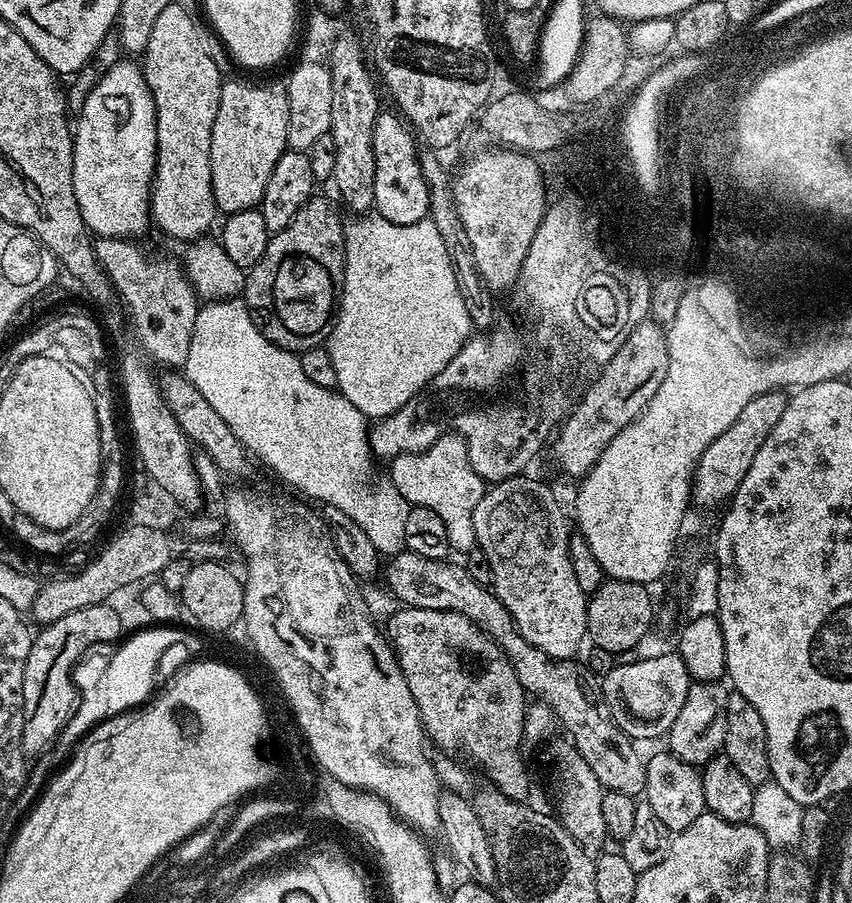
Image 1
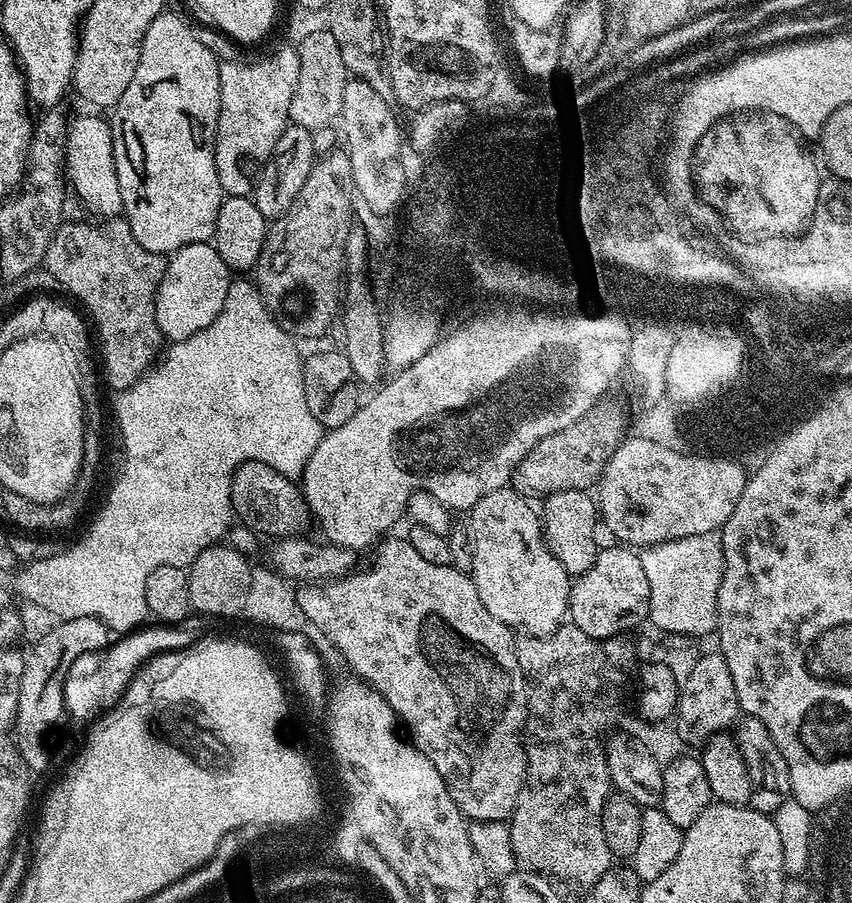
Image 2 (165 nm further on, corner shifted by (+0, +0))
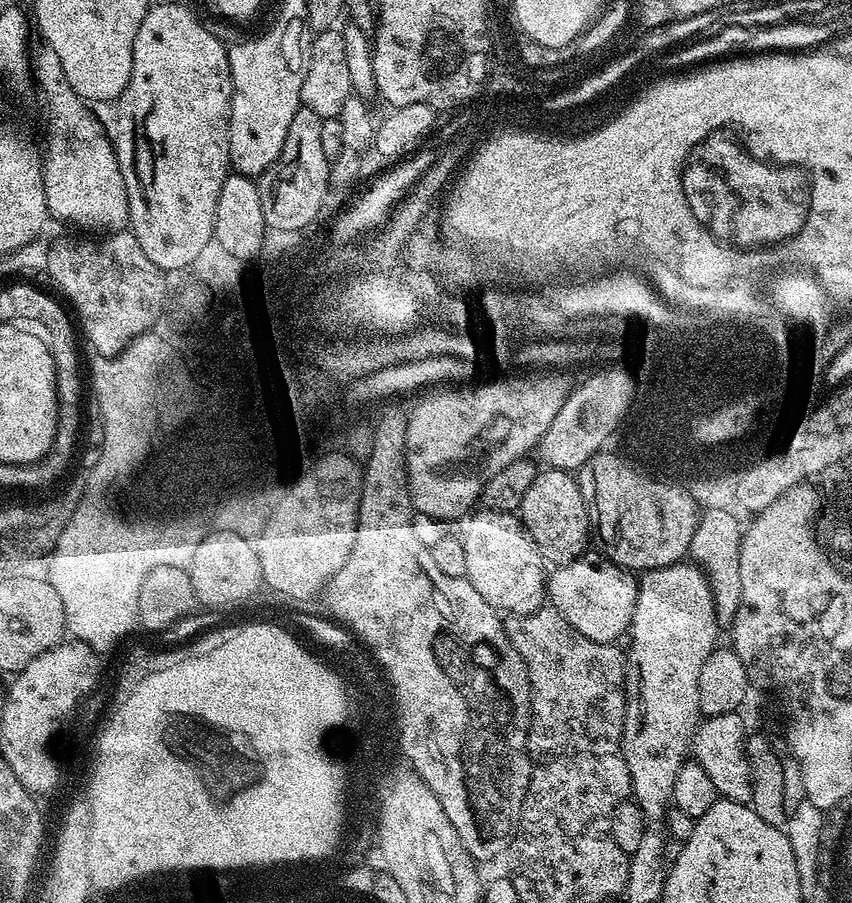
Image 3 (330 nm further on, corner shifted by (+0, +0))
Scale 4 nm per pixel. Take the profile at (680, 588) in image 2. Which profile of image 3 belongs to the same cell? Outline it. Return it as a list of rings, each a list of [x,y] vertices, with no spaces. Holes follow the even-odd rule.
[[[707,507],[699,517],[690,549],[691,557],[704,565],[715,598],[716,616],[722,626],[731,625],[741,603],[740,550],[744,530],[733,512],[736,513],[729,507]]]

